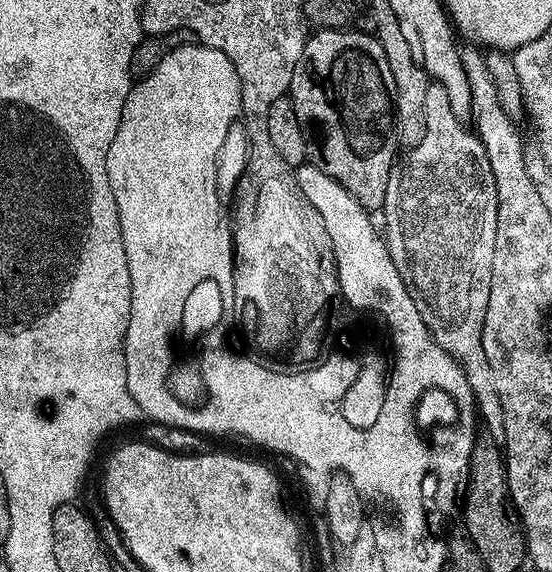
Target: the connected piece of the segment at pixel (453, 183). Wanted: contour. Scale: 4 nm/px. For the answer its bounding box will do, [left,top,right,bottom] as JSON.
[381,82,505,441]

